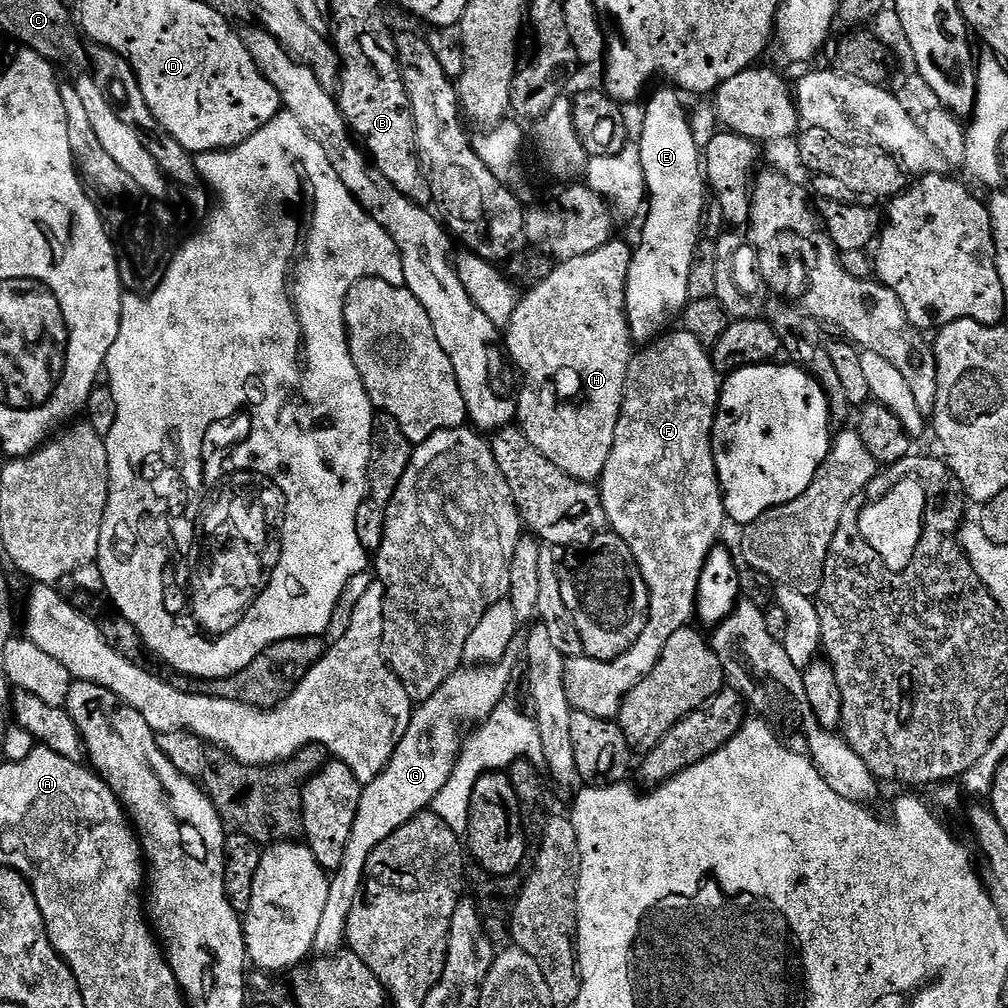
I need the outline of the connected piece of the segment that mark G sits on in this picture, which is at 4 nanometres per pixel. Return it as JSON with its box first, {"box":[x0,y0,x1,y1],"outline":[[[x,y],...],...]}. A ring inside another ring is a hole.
{"box":[315,654,516,958],"outline":[[[507,654],[495,666],[461,667],[460,671],[450,674],[450,678],[446,678],[446,682],[442,682],[442,686],[429,700],[421,700],[415,705],[410,718],[410,726],[406,730],[402,742],[398,742],[390,762],[384,767],[382,774],[378,774],[378,778],[363,785],[358,802],[358,814],[354,818],[354,830],[350,830],[350,842],[346,842],[342,866],[336,869],[330,880],[326,910],[322,910],[322,919],[316,935],[315,951],[317,953],[321,952],[325,958],[328,958],[339,953],[345,947],[346,922],[350,918],[350,910],[354,906],[354,902],[360,896],[366,862],[370,858],[370,854],[374,854],[376,847],[382,842],[386,842],[386,838],[390,838],[390,834],[394,834],[394,830],[406,826],[406,822],[413,820],[419,812],[431,809],[433,807],[432,799],[443,788],[449,787],[450,774],[454,770],[456,759],[460,757],[462,747],[460,731],[463,730],[464,723],[475,725],[477,722],[485,720],[507,697],[504,695],[507,694],[508,683],[512,680],[512,667],[516,664],[513,656]]]}

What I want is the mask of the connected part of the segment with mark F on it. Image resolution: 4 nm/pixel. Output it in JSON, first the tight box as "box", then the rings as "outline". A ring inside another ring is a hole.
{"box":[566,330,726,720],"outline":[[[683,330],[671,332],[661,335],[647,346],[641,347],[628,364],[628,373],[624,379],[624,407],[620,409],[618,426],[614,430],[614,442],[610,450],[610,458],[606,458],[606,466],[602,470],[598,481],[600,501],[606,510],[606,518],[608,519],[607,527],[611,531],[617,532],[626,542],[626,546],[630,546],[650,594],[650,610],[648,611],[646,630],[642,630],[642,638],[638,638],[638,642],[634,642],[634,646],[630,646],[630,650],[626,650],[626,654],[622,654],[617,660],[595,660],[586,655],[568,660],[568,665],[566,666],[566,698],[572,703],[575,711],[582,714],[594,714],[594,718],[602,718],[603,720],[616,720],[619,717],[624,695],[639,680],[646,678],[646,674],[650,674],[650,670],[654,670],[654,666],[658,662],[666,642],[670,642],[670,638],[673,637],[675,632],[689,627],[690,621],[697,611],[699,579],[702,577],[703,566],[706,565],[707,556],[712,548],[716,547],[721,539],[719,538],[720,531],[723,530],[724,524],[726,525],[724,493],[720,491],[720,479],[716,473],[716,463],[712,453],[712,427],[716,421],[716,406],[720,403],[722,380],[712,364],[712,358],[706,345],[698,342],[698,338],[694,338],[694,334],[689,332]]]}

